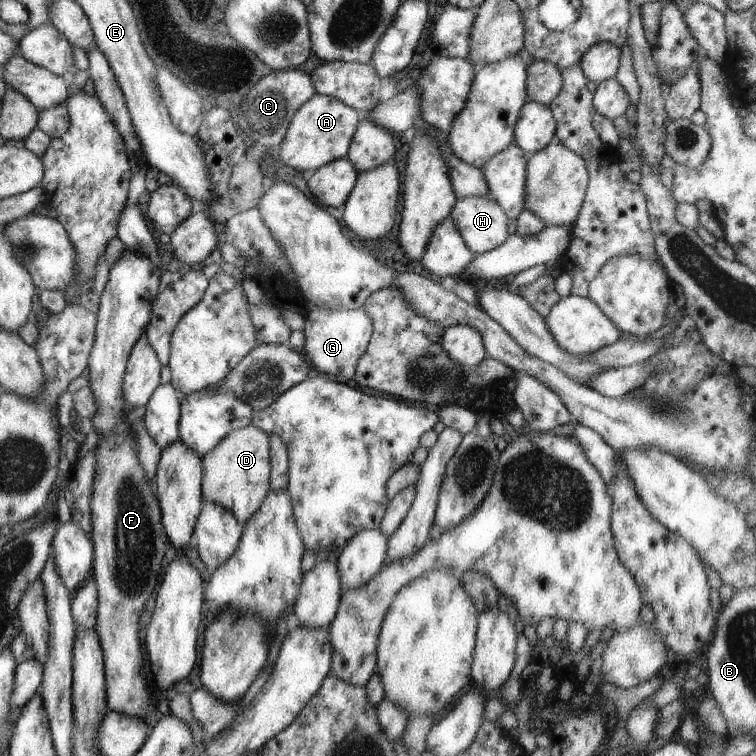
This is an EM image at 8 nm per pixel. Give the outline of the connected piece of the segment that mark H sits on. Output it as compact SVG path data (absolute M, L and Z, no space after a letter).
M473 195L458 198L450 217L467 248L476 254L498 247L509 236L508 216L493 198Z

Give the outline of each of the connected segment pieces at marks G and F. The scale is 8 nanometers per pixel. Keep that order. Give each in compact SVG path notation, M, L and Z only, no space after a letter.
M313 307L304 316L304 344L301 352L311 366L312 372L319 372L331 380L348 384L354 375L359 357L365 352L371 333L370 318L359 309L329 310Z
M123 250L119 260L108 271L108 279L100 294L94 341L88 356L87 386L91 389L96 413L90 418L98 441L94 448L94 479L91 485L90 519L92 542L91 576L96 584L96 621L94 631L97 633L104 658L104 683L107 711L115 711L121 715L139 717L147 724L155 707L149 704L149 692L145 688L143 678L143 662L141 661L141 646L137 638L137 618L151 596L153 587L157 586L161 558L165 550L163 543L162 514L158 500L154 495L153 482L146 477L139 462L136 451L136 440L130 432L130 426L125 415L126 407L122 397L122 376L127 357L135 341L144 334L146 324L151 314L152 300L159 294L159 277L161 273L147 258Z

